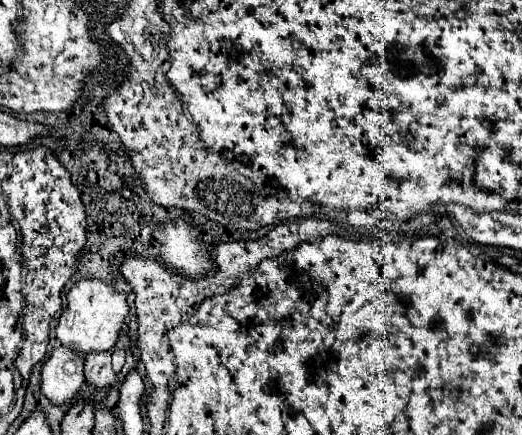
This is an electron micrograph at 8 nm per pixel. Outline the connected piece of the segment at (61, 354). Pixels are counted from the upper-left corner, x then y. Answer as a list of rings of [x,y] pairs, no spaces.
[[[59,344],[41,370],[41,390],[53,404],[69,402],[83,386],[85,356],[75,356]]]

